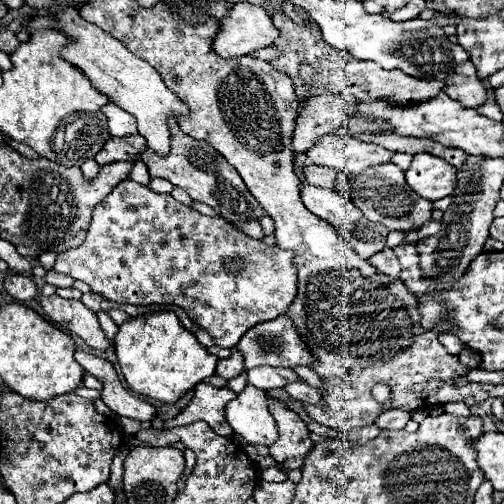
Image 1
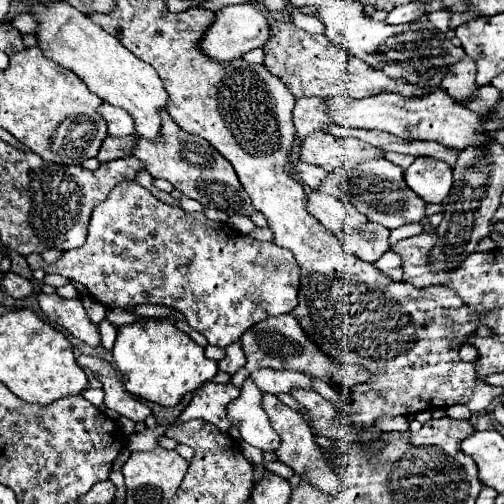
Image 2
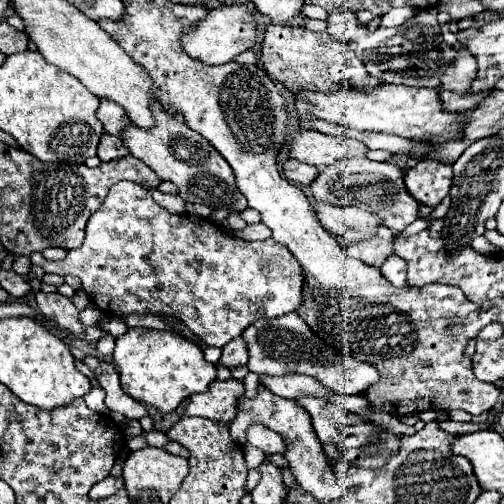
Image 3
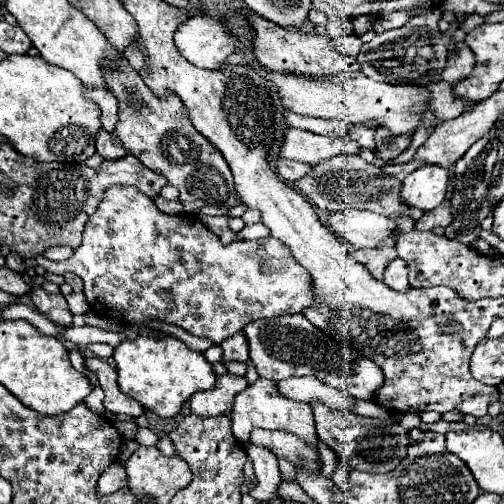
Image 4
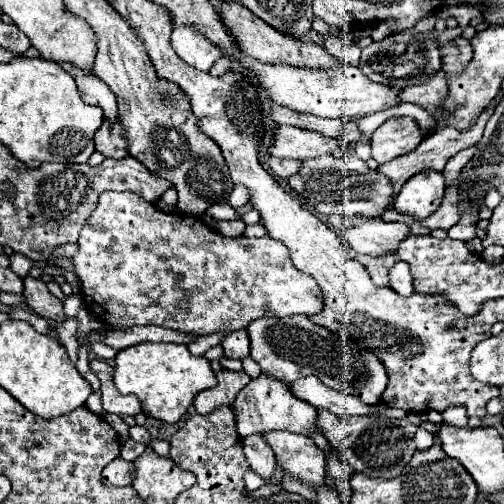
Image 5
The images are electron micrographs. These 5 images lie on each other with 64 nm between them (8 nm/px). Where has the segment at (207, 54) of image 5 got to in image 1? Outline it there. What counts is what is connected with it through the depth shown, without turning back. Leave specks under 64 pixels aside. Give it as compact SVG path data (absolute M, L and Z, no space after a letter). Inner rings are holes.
M242 2L234 4L212 42L212 50L222 58L246 56L252 50L266 48L276 40L278 32L264 8Z

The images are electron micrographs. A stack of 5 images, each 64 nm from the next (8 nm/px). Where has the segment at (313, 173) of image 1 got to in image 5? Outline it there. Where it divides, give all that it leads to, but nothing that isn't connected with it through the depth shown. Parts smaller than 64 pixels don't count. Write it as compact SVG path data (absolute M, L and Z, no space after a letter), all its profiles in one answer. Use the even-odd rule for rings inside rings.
M266 156L266 164L270 166L270 170L280 176L280 178L288 178L292 174L298 172L300 168L300 162L298 160L282 160L282 158L274 158L274 156Z

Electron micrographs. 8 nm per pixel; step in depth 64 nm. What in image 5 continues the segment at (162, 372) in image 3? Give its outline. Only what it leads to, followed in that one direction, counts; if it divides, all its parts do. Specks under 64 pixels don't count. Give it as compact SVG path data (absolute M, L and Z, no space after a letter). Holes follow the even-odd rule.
M142 342L124 348L114 358L114 386L122 394L136 394L142 412L156 420L176 424L194 402L194 396L216 384L210 362L202 356L192 356L182 344L154 344Z

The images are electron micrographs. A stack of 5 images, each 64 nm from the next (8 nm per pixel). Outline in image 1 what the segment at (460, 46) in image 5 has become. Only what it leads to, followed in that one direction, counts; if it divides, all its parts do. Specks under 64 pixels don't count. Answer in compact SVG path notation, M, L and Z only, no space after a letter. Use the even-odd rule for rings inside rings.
M470 60L466 64L458 64L448 74L448 78L444 80L444 92L448 92L450 98L458 100L466 108L476 108L488 96L484 82L476 78L476 68Z

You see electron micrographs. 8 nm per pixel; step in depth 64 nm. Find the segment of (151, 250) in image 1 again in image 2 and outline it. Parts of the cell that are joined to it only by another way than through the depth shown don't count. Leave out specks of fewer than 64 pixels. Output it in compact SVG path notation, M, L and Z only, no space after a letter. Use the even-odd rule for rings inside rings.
M134 180L116 184L108 198L94 208L82 248L64 252L56 264L47 264L36 253L28 255L26 262L32 271L42 269L84 284L88 294L106 308L132 310L142 304L174 308L184 314L190 328L198 330L208 344L220 348L238 342L256 322L268 316L288 314L298 304L300 268L292 252L274 242L258 242L250 236L238 234L228 224L212 222L204 214L192 214L182 208L162 204L150 194L150 190Z

